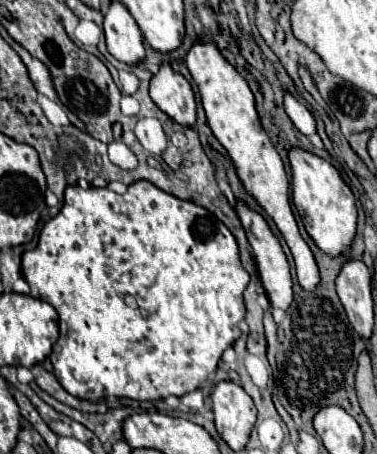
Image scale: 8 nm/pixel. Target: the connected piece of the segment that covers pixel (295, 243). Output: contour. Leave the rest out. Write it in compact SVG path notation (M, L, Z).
M196 38L194 40L194 44L190 46L190 50L186 54L186 66L188 66L192 80L196 82L198 92L202 96L202 106L204 106L206 116L208 116L208 126L212 128L218 142L228 150L246 190L258 200L258 204L270 214L270 218L274 220L274 224L282 232L282 236L292 252L300 286L304 290L314 290L316 284L320 282L318 266L316 266L312 250L308 248L308 244L300 236L296 218L294 218L292 208L290 208L290 196L288 196L290 184L288 184L288 176L286 176L282 158L278 156L276 148L272 146L270 138L266 136L266 132L260 124L256 104L254 104L254 94L252 94L248 82L222 56L220 48L210 38Z

